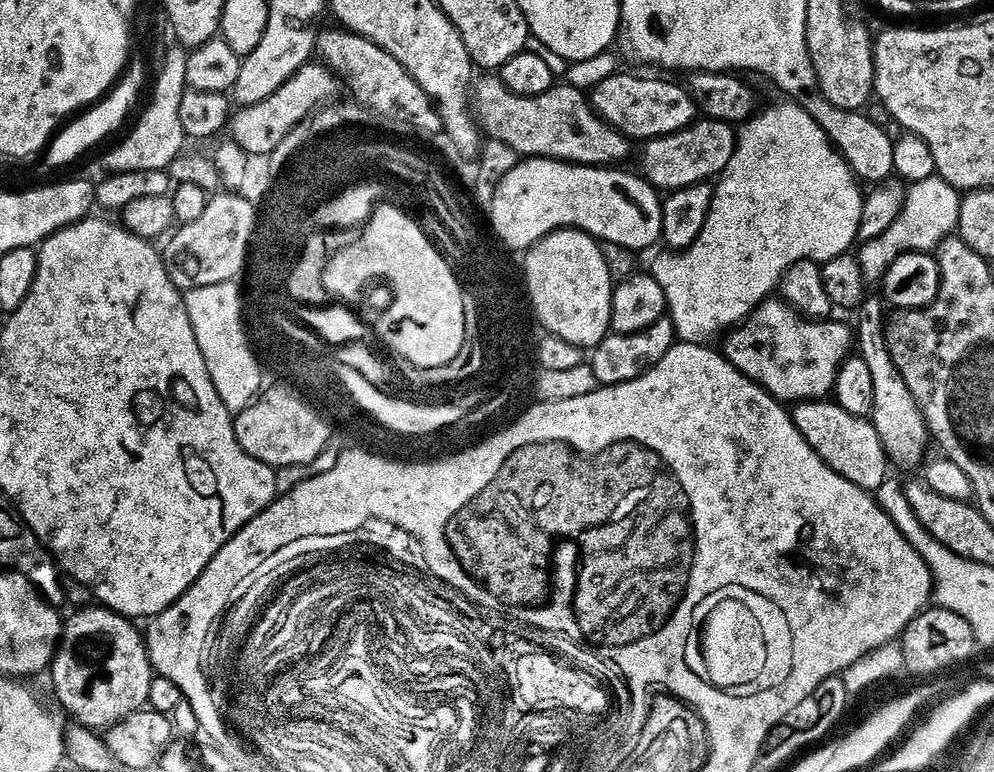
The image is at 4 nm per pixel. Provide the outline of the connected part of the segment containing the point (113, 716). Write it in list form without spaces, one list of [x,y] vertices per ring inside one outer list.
[[[84,606],[77,616],[67,617],[62,628],[62,643],[59,645],[56,659],[50,665],[50,677],[56,687],[56,696],[60,704],[73,716],[81,728],[107,730],[121,720],[141,711],[149,703],[151,682],[154,669],[148,657],[148,646],[135,623],[127,616],[119,616],[103,606]]]

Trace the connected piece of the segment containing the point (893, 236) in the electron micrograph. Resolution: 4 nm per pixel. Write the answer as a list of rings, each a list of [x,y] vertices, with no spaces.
[[[933,175],[924,181],[913,183],[907,189],[904,197],[904,209],[899,218],[886,230],[886,234],[878,234],[878,238],[863,241],[859,245],[858,255],[860,265],[869,285],[876,286],[881,283],[886,270],[903,252],[935,253],[945,240],[949,239],[960,227],[960,201],[961,192],[950,182],[940,176]]]

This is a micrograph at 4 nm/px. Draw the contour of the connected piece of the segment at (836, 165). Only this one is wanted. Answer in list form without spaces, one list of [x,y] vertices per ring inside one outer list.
[[[799,103],[776,104],[773,108],[761,111],[743,125],[738,136],[736,153],[728,164],[728,168],[719,177],[718,185],[715,187],[713,204],[710,206],[710,214],[706,218],[706,226],[700,232],[700,236],[692,244],[691,248],[681,251],[679,254],[668,254],[665,260],[660,260],[654,269],[654,275],[658,286],[668,299],[668,312],[672,325],[676,328],[677,337],[686,344],[699,344],[708,342],[711,336],[727,333],[744,323],[765,300],[769,299],[777,291],[778,285],[784,279],[784,274],[794,262],[803,260],[814,260],[817,262],[827,262],[836,256],[845,255],[852,243],[857,243],[860,234],[860,219],[864,213],[865,193],[860,192],[861,185],[857,177],[848,166],[847,160],[840,155],[831,140],[822,130],[822,126],[814,119],[806,109],[800,107]]]

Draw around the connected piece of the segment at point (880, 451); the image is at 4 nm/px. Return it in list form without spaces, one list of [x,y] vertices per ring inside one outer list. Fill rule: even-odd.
[[[804,402],[797,408],[800,409],[795,409],[794,419],[798,430],[830,470],[846,478],[846,482],[854,482],[862,491],[873,494],[890,479],[890,461],[871,419],[850,414],[835,402]]]

